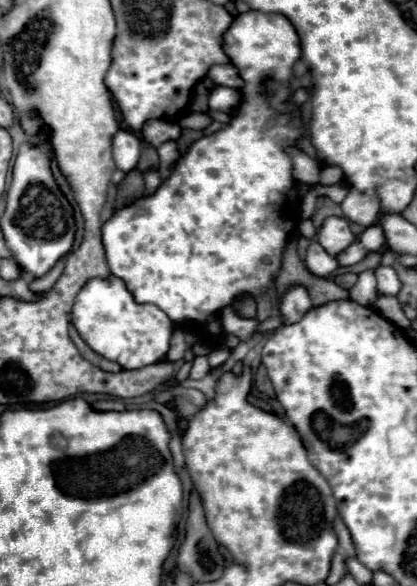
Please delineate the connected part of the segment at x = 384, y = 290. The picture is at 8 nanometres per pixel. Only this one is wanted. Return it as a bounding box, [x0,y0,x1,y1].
[375,265,401,295]

